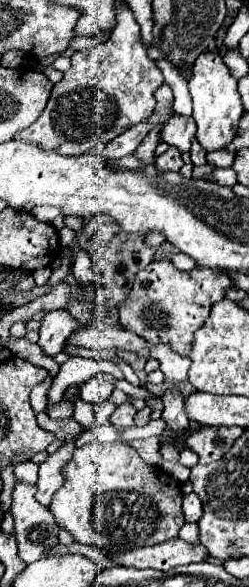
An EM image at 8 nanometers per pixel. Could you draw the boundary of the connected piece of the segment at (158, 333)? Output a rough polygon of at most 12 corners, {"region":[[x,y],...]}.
{"region":[[169,259],[137,273],[125,329],[187,357],[233,283]]}

